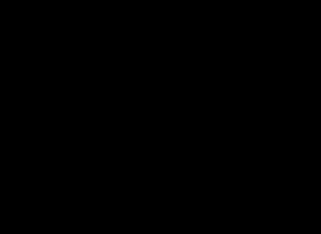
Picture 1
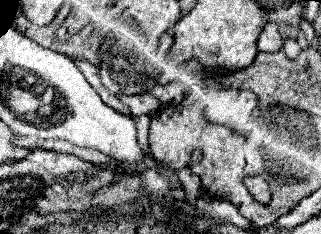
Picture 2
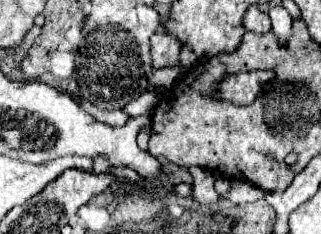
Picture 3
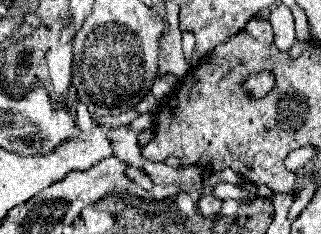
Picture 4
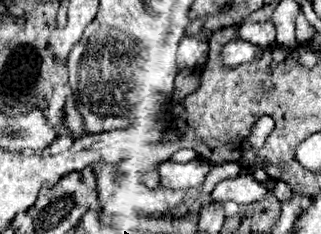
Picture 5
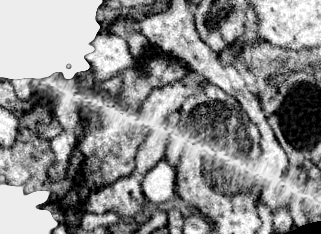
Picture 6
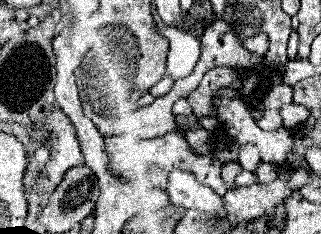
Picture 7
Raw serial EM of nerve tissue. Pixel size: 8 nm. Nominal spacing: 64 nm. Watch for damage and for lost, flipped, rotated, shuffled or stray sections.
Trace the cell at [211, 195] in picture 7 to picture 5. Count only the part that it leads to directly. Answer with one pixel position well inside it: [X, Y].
[174, 176]

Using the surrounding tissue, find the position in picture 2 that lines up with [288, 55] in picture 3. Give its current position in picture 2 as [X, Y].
[295, 87]

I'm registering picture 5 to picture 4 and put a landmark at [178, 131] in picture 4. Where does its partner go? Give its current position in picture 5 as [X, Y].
[179, 125]

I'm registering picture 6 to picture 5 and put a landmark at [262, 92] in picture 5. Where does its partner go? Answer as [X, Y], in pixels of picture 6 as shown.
[76, 169]

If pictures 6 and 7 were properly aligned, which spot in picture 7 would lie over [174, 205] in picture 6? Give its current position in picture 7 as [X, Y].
[177, 28]

